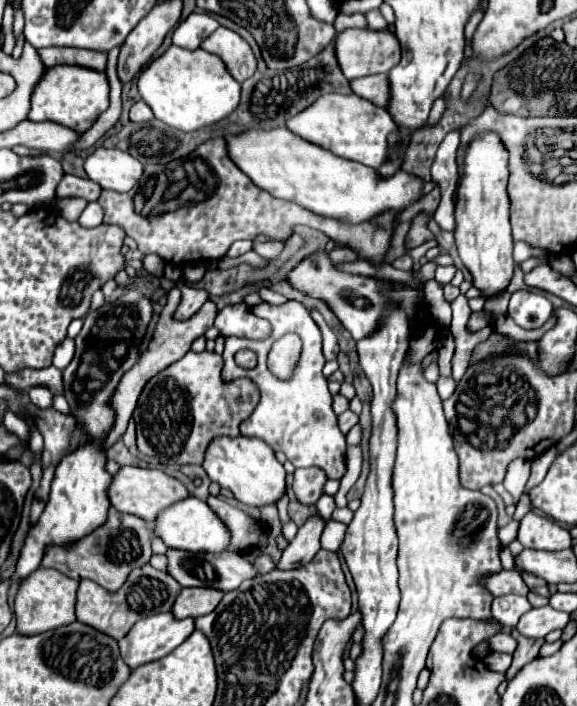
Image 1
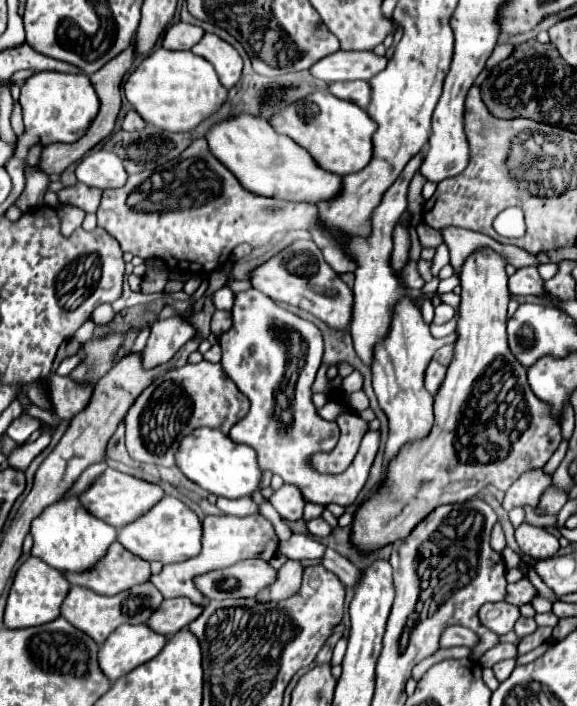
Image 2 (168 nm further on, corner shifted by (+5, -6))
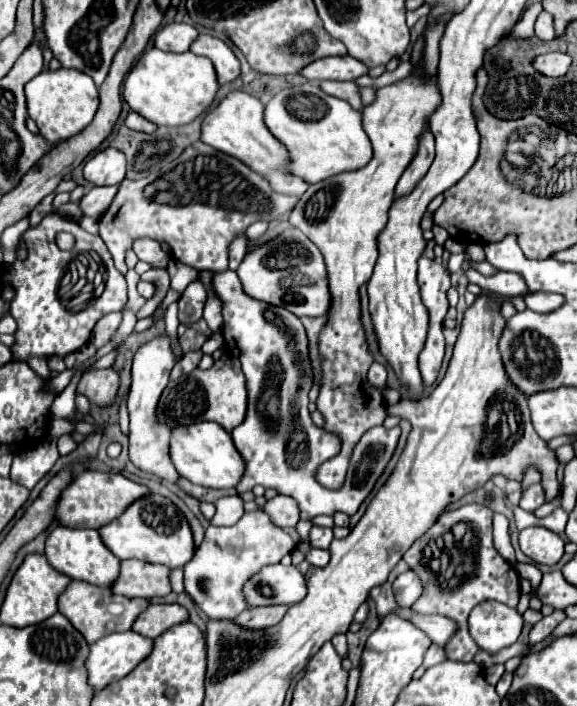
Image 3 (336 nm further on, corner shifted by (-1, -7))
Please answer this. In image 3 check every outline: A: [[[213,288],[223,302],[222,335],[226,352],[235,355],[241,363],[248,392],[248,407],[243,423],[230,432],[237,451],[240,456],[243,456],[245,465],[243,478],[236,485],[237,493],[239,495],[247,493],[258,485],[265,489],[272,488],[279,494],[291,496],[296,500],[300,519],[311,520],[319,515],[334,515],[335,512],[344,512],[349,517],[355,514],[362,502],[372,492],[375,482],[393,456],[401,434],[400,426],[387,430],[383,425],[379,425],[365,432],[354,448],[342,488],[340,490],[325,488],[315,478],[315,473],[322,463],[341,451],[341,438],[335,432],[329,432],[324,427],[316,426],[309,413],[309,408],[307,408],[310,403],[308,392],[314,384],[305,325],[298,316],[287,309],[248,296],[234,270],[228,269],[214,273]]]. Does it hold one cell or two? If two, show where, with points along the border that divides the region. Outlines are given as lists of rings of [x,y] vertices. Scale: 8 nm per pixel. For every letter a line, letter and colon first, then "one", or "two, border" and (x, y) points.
A: one

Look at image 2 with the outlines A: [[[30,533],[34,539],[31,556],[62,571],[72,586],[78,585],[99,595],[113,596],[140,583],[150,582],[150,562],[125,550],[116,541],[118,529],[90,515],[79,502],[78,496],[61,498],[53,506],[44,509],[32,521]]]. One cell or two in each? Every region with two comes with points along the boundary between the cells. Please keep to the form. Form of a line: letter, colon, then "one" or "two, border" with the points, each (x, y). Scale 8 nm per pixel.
A: two, border (115, 539), (106, 550), (104, 556), (91, 570), (82, 572), (67, 571), (63, 573)

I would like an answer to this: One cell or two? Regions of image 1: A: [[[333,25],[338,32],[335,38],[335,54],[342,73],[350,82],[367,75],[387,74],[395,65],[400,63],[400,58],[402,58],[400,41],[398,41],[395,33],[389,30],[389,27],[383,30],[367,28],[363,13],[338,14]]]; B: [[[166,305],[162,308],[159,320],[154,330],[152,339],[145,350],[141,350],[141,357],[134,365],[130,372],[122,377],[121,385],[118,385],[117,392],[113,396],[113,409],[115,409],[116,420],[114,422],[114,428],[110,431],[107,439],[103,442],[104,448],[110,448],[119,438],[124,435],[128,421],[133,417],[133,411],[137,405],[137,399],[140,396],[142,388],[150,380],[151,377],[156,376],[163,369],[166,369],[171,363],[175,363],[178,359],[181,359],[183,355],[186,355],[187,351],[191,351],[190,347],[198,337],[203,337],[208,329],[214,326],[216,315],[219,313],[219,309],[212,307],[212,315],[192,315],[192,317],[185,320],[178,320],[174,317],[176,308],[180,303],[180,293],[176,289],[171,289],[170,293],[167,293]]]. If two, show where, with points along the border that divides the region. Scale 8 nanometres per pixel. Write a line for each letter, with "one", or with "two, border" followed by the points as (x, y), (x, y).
A: two, border (366, 28), (347, 27), (338, 33)
B: one

